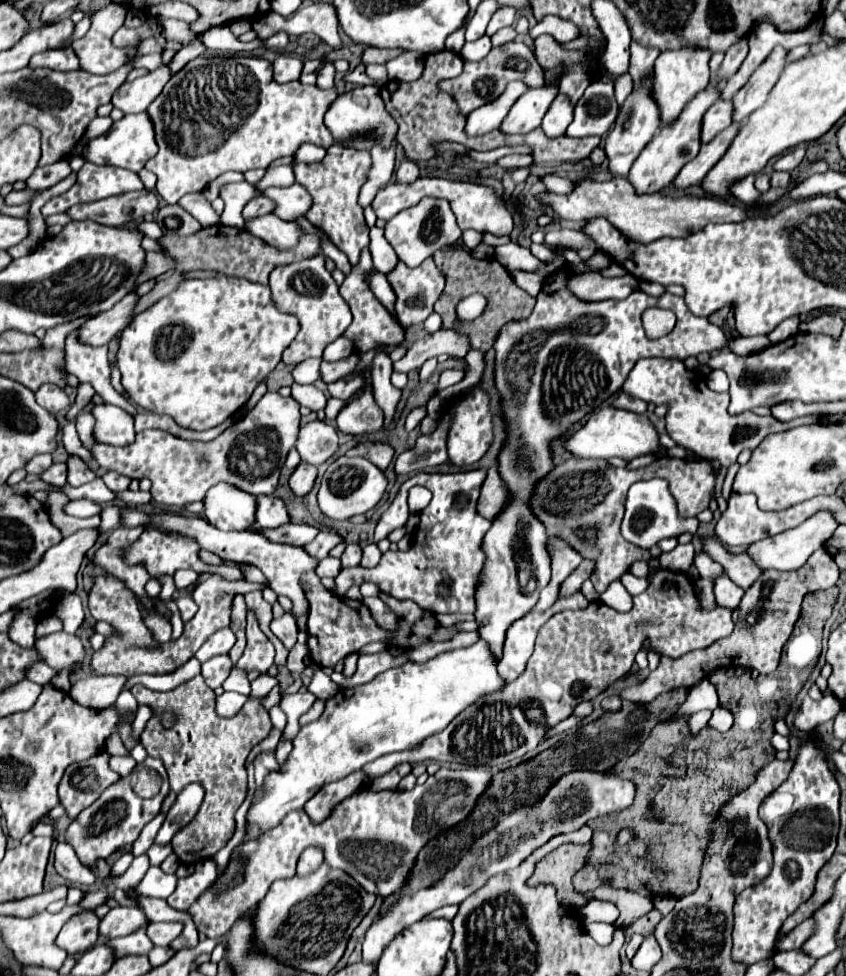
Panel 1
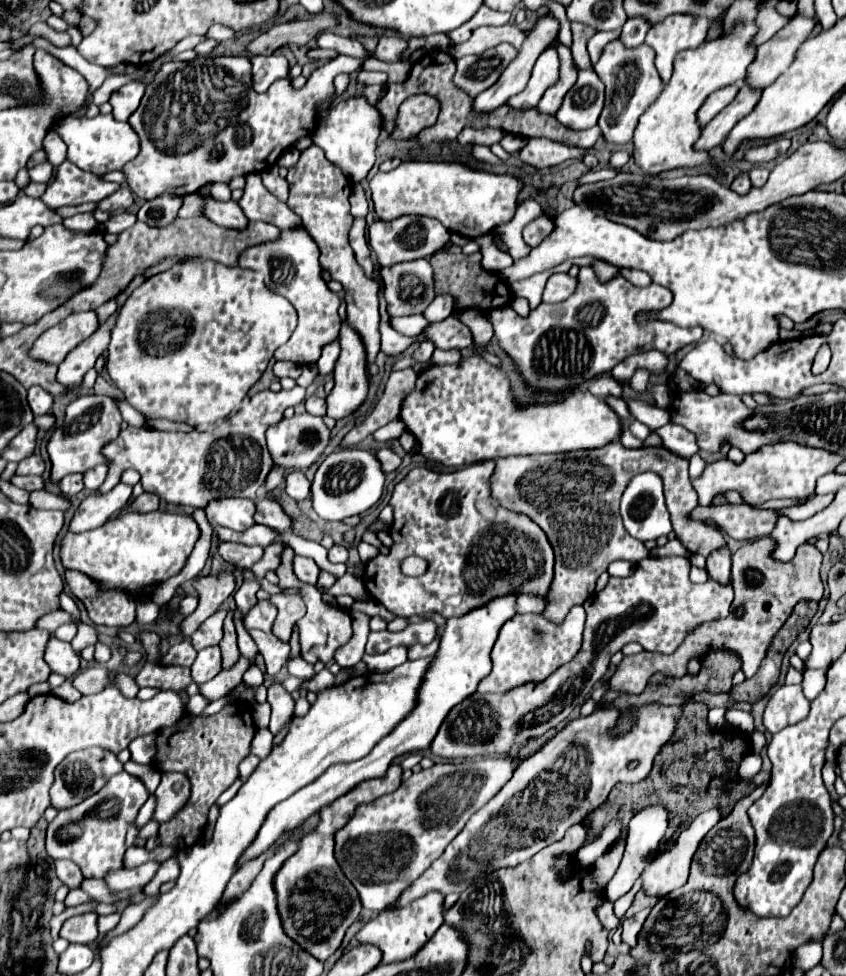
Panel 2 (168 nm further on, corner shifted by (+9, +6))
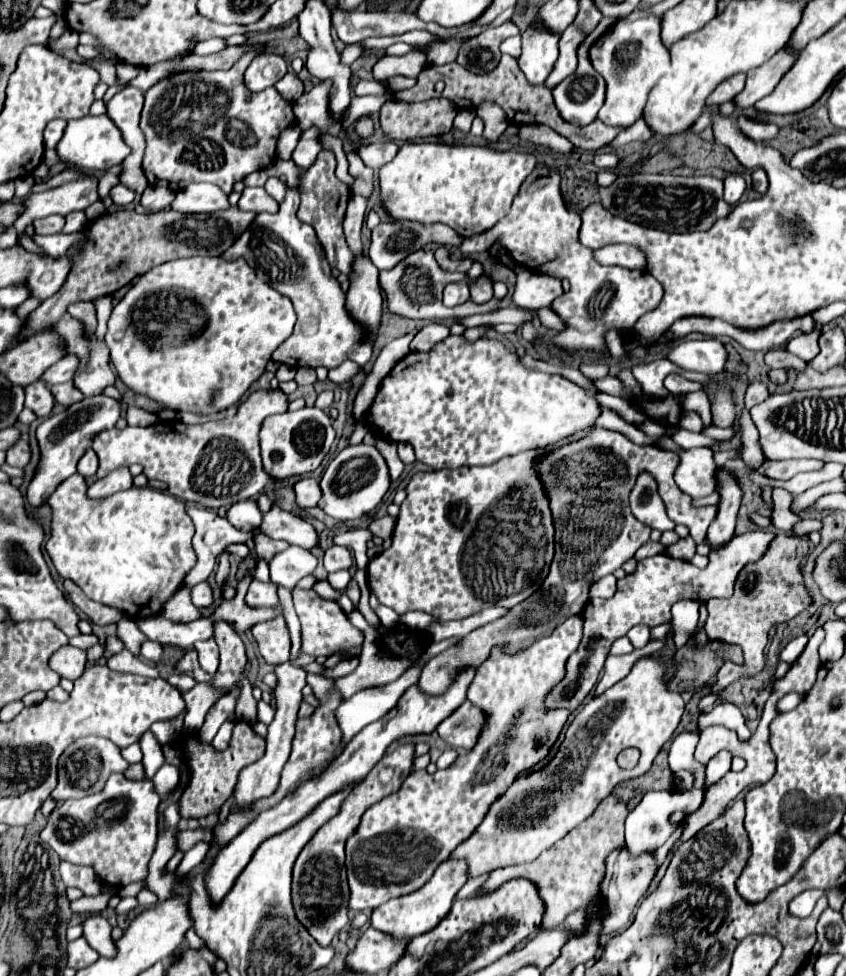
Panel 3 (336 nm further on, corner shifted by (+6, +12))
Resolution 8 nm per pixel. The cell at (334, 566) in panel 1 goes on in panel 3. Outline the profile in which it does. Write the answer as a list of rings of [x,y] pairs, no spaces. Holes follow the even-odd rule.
[[[290,546],[284,552],[272,556],[268,566],[270,566],[270,582],[284,588],[294,588],[300,578],[314,572],[318,560],[312,556],[310,550],[300,550],[296,546]]]

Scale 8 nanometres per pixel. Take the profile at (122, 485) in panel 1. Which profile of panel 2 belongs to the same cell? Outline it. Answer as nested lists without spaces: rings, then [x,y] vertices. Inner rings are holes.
[[[97,466],[97,468],[91,468],[89,472],[85,472],[83,482],[85,482],[85,488],[87,490],[93,490],[95,492],[105,478],[107,478],[107,466]]]

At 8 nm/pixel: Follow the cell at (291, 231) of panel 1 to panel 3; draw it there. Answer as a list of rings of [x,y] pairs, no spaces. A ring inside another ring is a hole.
[[[198,182],[188,184],[184,190],[176,192],[176,198],[172,202],[172,210],[182,214],[198,214],[198,212],[216,212],[230,208],[228,196],[212,184]]]

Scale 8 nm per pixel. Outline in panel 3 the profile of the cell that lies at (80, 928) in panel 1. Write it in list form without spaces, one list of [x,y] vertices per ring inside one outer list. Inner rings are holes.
[[[94,914],[84,922],[84,938],[104,958],[114,958],[116,944],[112,940],[112,926],[102,916]]]

